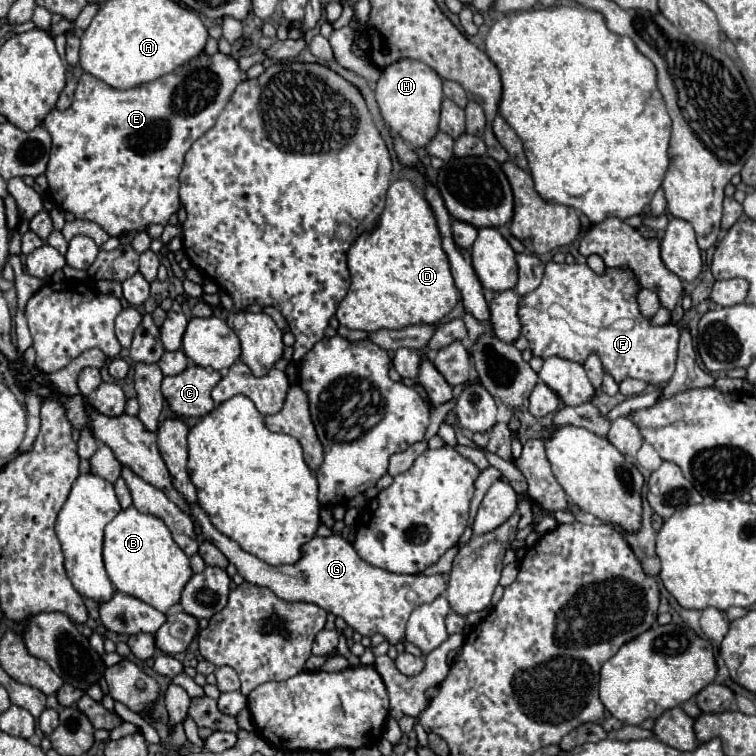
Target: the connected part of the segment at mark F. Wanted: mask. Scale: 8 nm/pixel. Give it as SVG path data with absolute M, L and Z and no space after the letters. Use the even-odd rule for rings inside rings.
M548 261L540 287L528 293L524 297L524 305L520 305L518 315L522 321L522 335L530 341L530 349L536 357L546 359L552 355L560 355L564 359L584 363L590 353L596 353L602 361L604 371L608 371L616 383L626 377L634 377L646 381L648 385L664 385L670 381L670 375L674 375L680 329L676 325L652 327L650 319L644 319L638 311L638 291L640 285L626 269L606 269L604 275L596 275L588 265L566 265Z

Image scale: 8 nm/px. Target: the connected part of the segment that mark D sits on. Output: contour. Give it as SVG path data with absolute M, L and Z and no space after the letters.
M398 179L390 185L378 225L370 233L360 235L348 249L348 269L350 289L336 311L340 325L348 329L370 333L418 323L438 323L460 299L432 207L424 191L416 189L408 179Z

